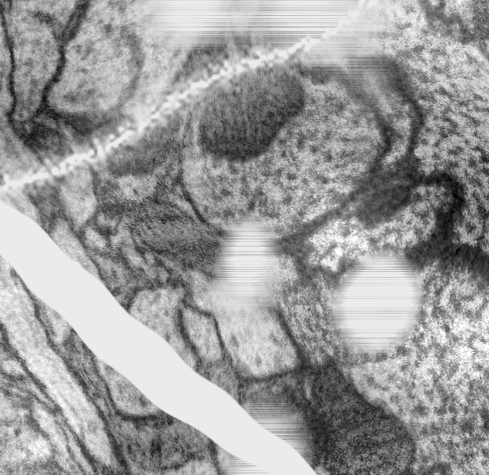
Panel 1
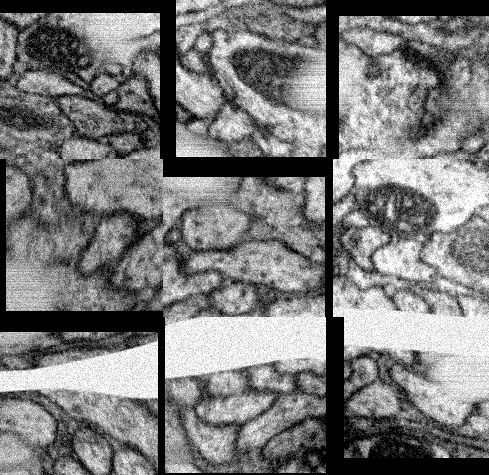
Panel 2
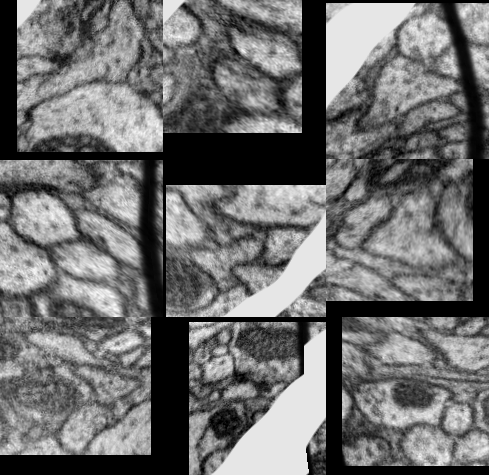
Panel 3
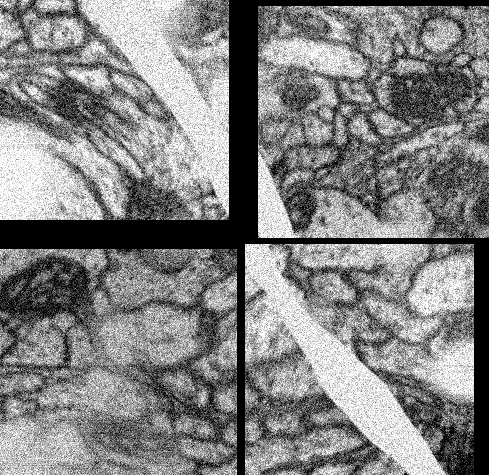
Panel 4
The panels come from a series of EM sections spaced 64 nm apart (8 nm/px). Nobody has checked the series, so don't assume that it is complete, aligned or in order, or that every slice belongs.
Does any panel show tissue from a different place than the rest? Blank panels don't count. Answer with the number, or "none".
1

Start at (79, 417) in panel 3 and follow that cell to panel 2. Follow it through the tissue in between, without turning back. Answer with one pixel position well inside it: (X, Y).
(79, 155)

